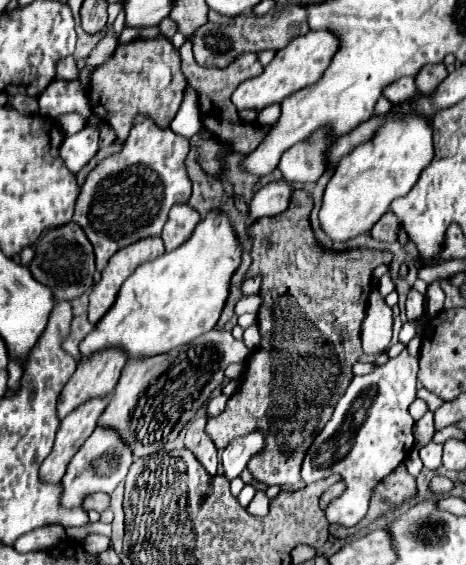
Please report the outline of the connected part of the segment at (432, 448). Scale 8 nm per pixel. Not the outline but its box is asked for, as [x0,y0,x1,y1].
[420,444,442,468]

